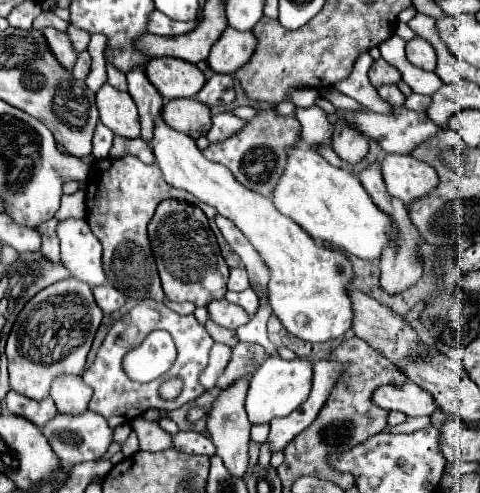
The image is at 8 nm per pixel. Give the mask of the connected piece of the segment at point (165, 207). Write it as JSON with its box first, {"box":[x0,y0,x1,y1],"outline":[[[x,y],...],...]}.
{"box":[147,199,229,305],"outline":[[[177,199],[161,201],[147,225],[147,237],[167,299],[207,305],[213,299],[225,297],[229,267],[225,265],[209,221],[199,207]]]}

